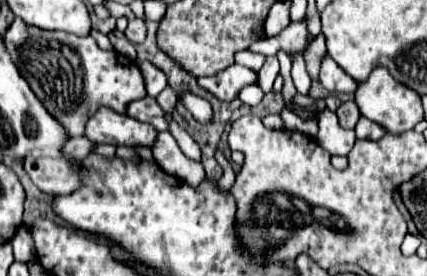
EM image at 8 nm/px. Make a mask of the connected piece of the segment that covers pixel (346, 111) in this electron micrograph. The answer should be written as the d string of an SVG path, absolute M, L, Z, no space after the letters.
M350 100L350 102L344 102L344 104L338 108L336 116L338 116L338 124L340 124L342 128L352 130L352 128L356 126L358 118L360 118L360 112L358 112L358 106Z

